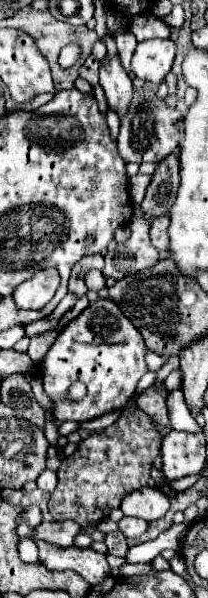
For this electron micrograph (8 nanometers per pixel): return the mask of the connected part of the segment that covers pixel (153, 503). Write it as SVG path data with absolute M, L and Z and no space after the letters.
M145 485L135 493L127 493L127 497L123 497L121 501L121 511L127 517L139 517L145 521L155 521L163 517L167 509L169 509L169 497L151 485Z

